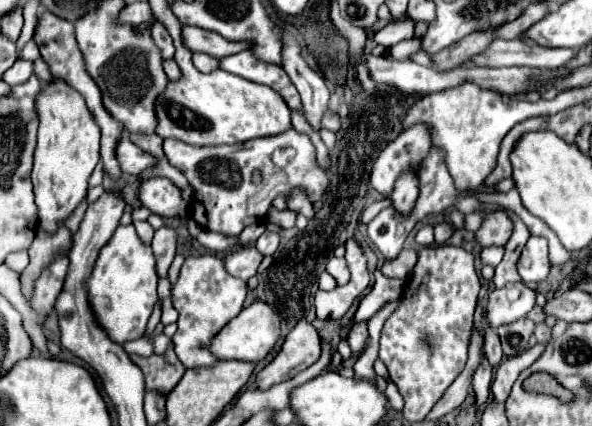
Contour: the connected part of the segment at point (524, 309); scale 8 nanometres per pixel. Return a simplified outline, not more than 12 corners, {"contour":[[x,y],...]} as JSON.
{"contour":[[523,282],[487,296],[485,320],[497,330],[527,316],[535,292]]}

